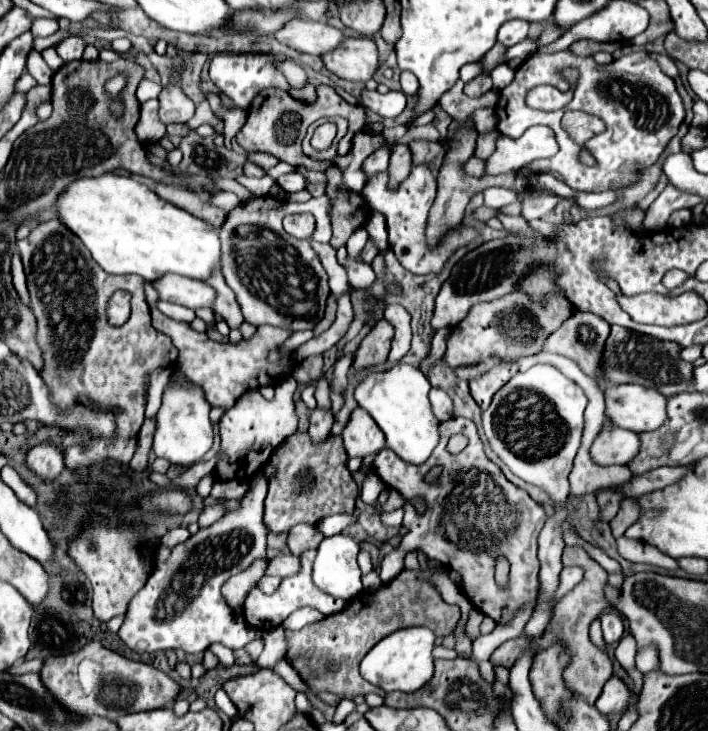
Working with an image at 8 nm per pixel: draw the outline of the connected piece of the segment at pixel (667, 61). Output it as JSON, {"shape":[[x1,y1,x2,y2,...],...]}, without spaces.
{"shape":[[652,52,652,56,654,56,656,62,660,62,660,68,662,68,670,78,676,78,676,76,678,76,676,64,674,64,674,60,672,60,670,56,666,56,666,54,656,54,656,52]]}

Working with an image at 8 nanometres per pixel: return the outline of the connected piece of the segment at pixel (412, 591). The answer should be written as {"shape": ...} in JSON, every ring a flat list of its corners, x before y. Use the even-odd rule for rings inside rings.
{"shape":[[402,570,392,582,388,582,386,586,382,586,378,592,374,594,364,594,354,598,342,612,326,616,324,620,316,622,316,624,308,624,298,632,286,632,286,642,288,642,288,650,286,650,286,662,298,672,300,680,310,688,312,694,320,694,320,692,332,692,340,698,354,698,354,696,364,696,368,692,376,692,380,696,386,696,380,692,380,688,368,684,362,680,358,666,360,660,368,654,368,650,378,644,384,636,400,630,400,628,410,628,410,626,428,626,432,628,432,632,436,634,436,638,444,638,446,634,452,632,452,628,456,626,460,618,460,610,456,606,450,606,442,600,438,588,430,582,430,572,422,572,422,570]]}

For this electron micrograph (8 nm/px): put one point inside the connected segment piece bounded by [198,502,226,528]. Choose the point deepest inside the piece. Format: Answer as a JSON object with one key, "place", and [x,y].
{"place":[214,511]}

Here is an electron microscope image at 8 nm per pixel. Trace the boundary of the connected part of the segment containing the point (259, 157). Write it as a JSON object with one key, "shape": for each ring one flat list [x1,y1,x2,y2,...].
{"shape":[[248,152,248,160,250,162,254,162,256,166,260,166,260,168,264,168,264,170,268,170,268,168,272,168,278,160,274,158,274,156,270,156,270,154,262,154,262,152]]}

